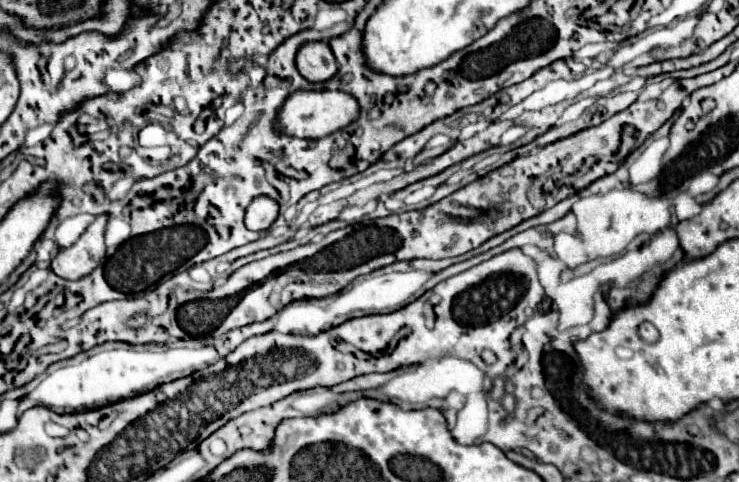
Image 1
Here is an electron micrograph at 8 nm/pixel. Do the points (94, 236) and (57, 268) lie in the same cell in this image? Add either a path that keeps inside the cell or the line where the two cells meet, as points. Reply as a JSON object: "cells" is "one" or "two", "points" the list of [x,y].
{"cells":"one","points":[[74,253]]}

